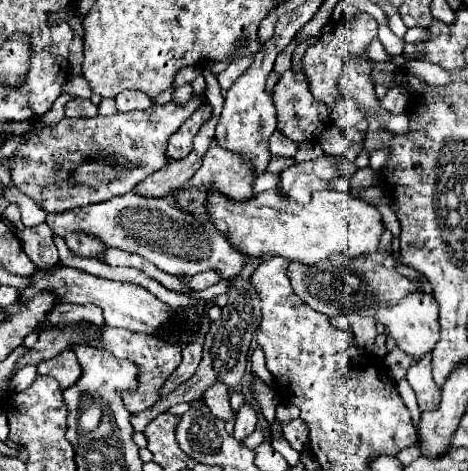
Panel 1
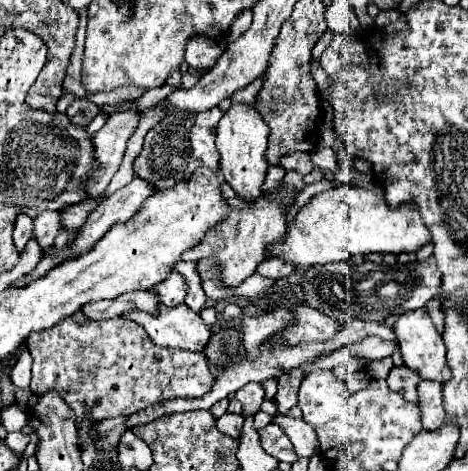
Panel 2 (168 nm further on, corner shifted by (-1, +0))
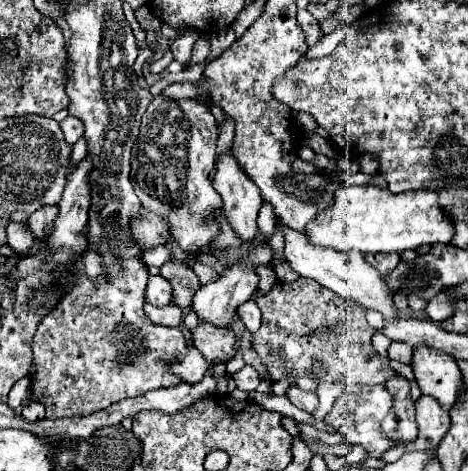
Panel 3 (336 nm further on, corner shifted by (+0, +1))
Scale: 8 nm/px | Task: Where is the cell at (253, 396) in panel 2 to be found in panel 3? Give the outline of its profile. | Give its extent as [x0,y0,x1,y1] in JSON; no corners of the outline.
[233,365,261,393]

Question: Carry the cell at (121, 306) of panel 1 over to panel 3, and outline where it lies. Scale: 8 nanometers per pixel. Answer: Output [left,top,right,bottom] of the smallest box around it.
[191,321,235,361]

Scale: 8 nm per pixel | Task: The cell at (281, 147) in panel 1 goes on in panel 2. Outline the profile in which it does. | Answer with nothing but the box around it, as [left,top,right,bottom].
[282,152,314,176]

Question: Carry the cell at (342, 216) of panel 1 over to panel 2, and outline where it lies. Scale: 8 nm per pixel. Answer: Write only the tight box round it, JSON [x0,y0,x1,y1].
[272,184,432,268]

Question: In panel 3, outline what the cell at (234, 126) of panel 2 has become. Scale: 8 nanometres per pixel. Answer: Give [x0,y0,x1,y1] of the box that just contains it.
[213,149,263,241]

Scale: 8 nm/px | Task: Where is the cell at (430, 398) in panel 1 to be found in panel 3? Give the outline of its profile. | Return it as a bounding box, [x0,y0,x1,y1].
[407,395,449,449]

